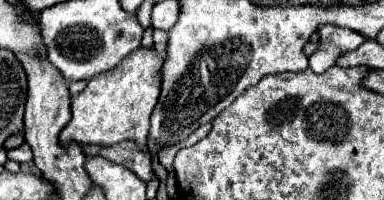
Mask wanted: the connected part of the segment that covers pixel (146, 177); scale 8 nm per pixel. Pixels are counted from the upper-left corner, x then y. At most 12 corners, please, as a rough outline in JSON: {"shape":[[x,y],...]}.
{"shape":[[134,141],[82,147],[128,167],[144,183],[154,179],[152,157]]}

